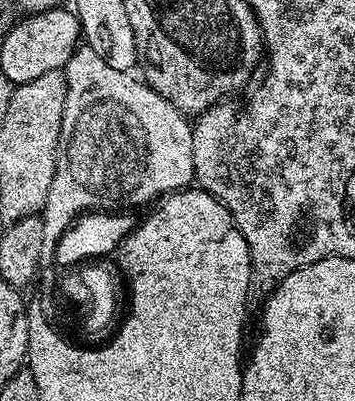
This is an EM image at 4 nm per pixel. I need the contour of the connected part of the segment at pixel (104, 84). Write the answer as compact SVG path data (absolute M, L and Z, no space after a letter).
M79 47L74 50L73 55L68 59L64 72L68 95L64 103L64 119L58 140L58 162L52 175L52 187L48 187L46 207L40 214L44 223L44 254L46 255L53 254L57 247L57 241L82 214L99 211L134 211L137 210L137 205L146 205L149 201L154 200L157 202L171 193L177 193L178 190L187 188L194 181L194 164L192 163L192 135L194 130L187 114L182 113L176 107L172 107L172 103L168 103L168 99L164 99L155 89L150 88L145 80L139 79L137 76L134 78L133 72L116 71L116 67L108 67L108 63L104 63L104 59L100 59L100 55L96 55L96 51L92 51L88 47Z

